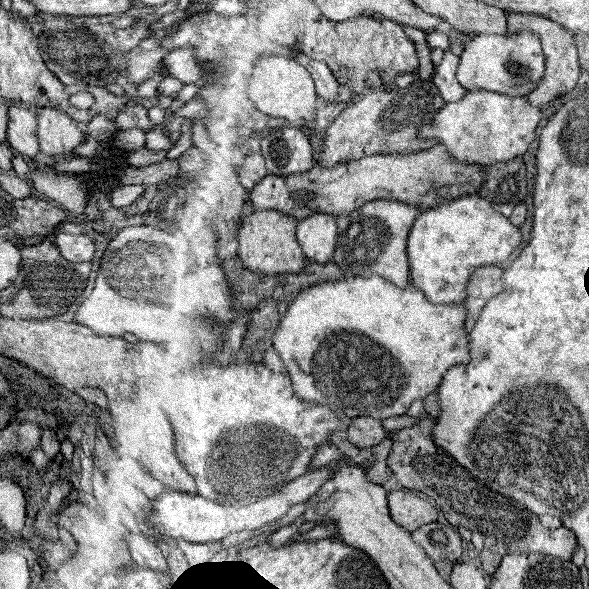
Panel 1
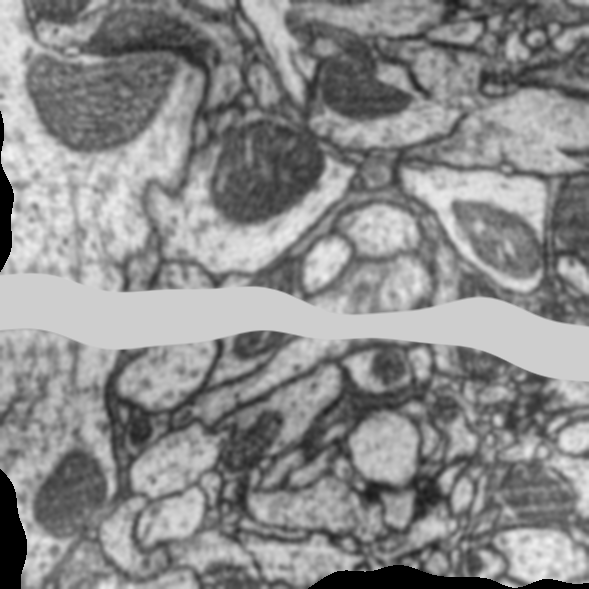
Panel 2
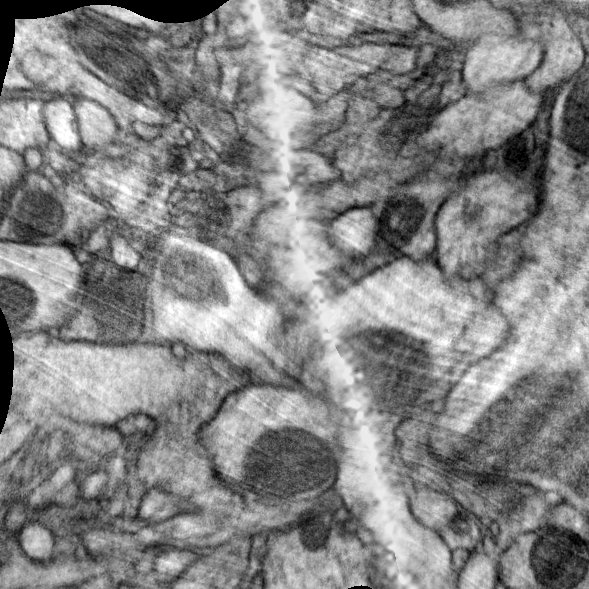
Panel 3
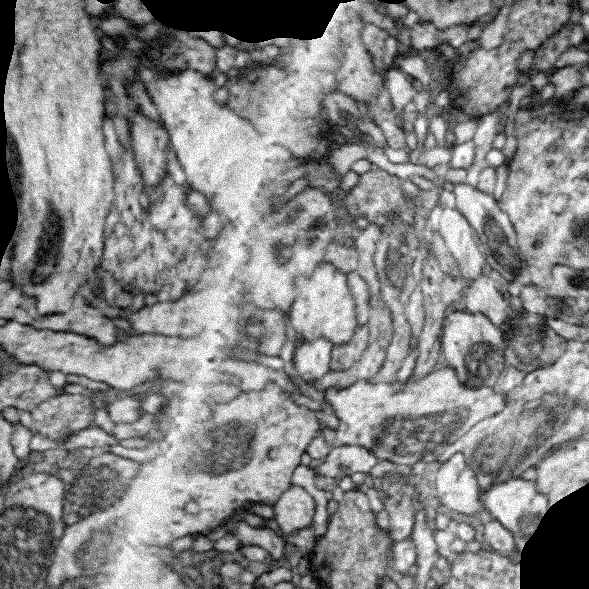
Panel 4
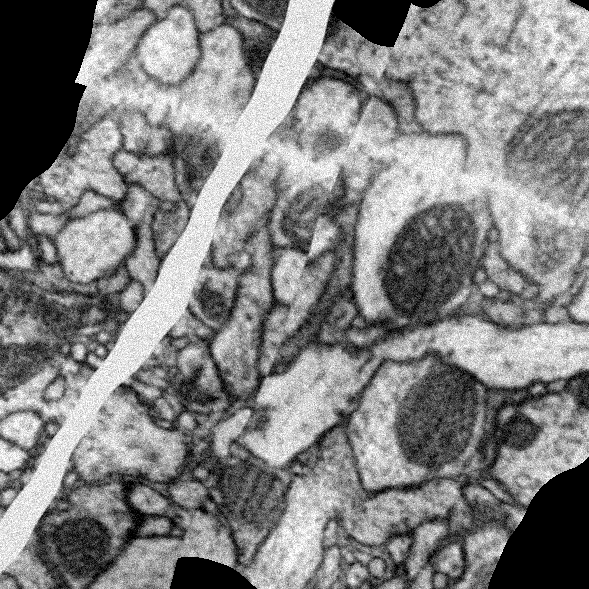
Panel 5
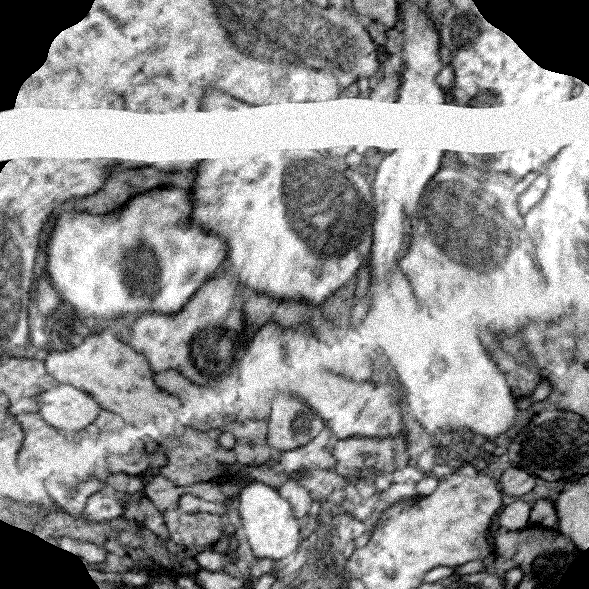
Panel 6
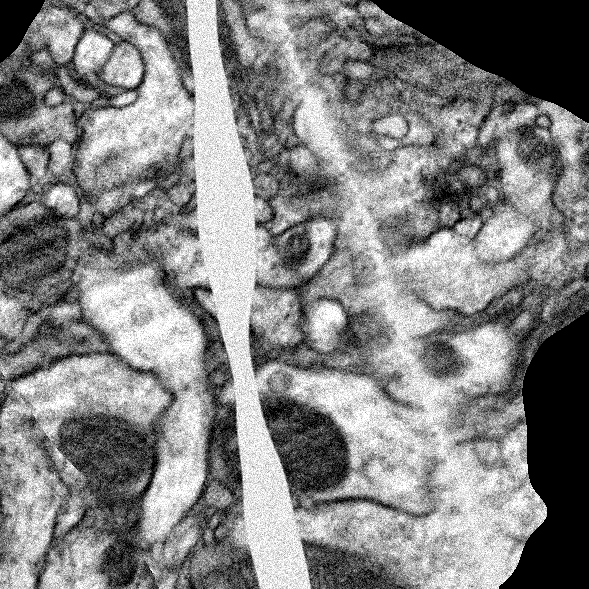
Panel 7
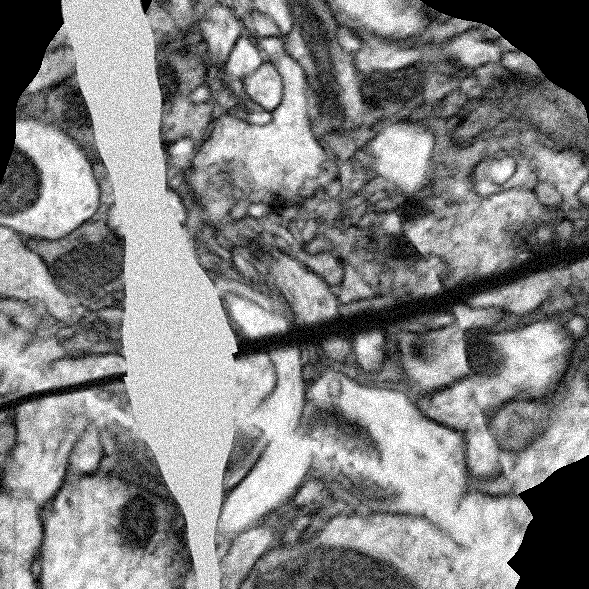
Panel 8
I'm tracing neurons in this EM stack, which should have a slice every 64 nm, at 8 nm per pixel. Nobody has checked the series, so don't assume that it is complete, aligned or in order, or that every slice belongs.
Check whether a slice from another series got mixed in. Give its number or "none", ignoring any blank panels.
4

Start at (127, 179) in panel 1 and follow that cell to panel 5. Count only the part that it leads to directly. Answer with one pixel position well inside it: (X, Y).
(157, 376)

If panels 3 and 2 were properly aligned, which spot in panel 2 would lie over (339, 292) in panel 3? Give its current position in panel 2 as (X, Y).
(321, 214)

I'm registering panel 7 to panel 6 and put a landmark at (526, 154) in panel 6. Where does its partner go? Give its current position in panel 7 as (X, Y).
(77, 562)

